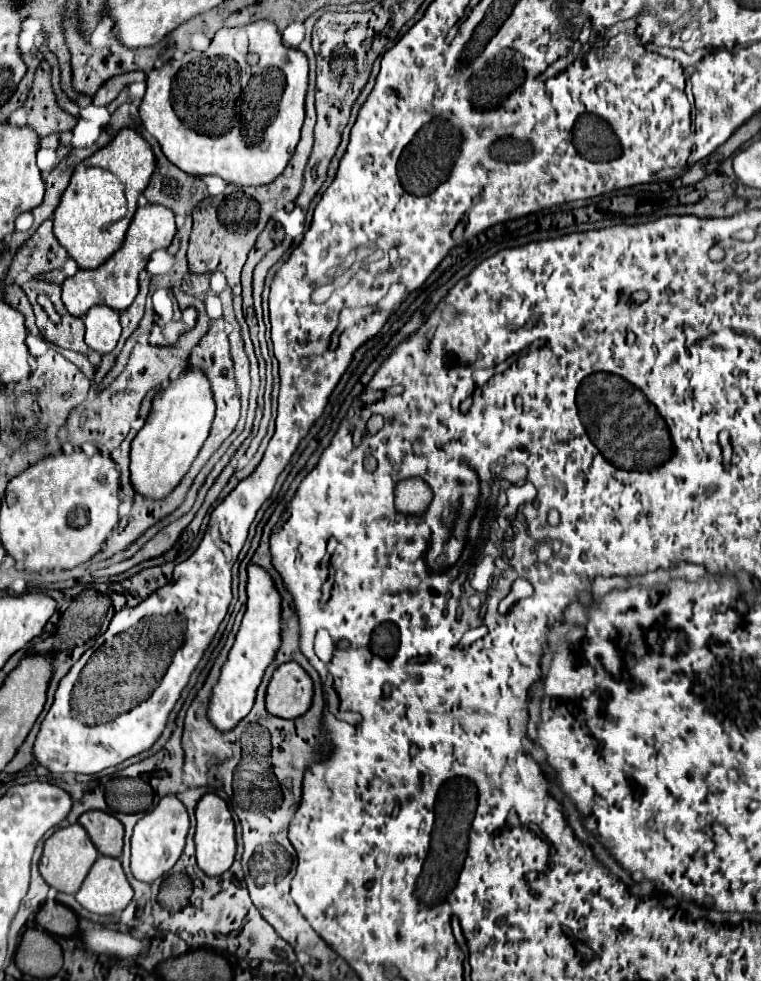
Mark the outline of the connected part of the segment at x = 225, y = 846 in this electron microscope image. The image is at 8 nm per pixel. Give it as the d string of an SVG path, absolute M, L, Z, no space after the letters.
M206 793L198 805L196 805L196 859L200 869L210 875L222 875L230 869L236 855L236 827L232 821L232 815L228 811L228 805L224 799L220 799L216 793Z

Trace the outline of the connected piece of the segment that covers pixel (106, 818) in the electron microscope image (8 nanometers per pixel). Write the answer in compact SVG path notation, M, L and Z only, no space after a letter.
M86 811L78 823L86 829L90 835L94 847L108 857L120 857L122 855L122 837L124 827L122 823L104 811Z

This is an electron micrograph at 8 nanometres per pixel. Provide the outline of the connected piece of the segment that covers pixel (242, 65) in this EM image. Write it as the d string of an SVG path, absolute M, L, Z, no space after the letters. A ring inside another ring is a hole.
M256 21L256 23L250 23L250 25L242 25L242 27L232 27L232 29L224 27L214 35L210 47L204 53L190 51L180 61L168 61L162 67L152 69L152 73L148 73L146 83L148 83L148 87L146 87L146 93L144 93L142 103L140 103L142 125L146 127L146 131L150 135L154 135L158 139L164 155L176 167L186 171L188 175L198 175L198 177L218 175L224 181L234 183L234 185L268 185L270 181L274 181L284 171L284 167L288 165L288 161L294 153L296 143L300 141L300 129L302 129L302 123L304 123L304 97L306 97L306 89L308 89L308 59L302 51L284 47L282 37L278 33L278 27L272 25L270 21ZM248 53L258 55L258 63L254 67L250 67L248 61L246 61Z

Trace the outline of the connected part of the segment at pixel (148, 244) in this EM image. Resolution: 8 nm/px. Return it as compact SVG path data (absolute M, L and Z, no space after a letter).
M164 205L138 207L138 211L128 227L124 245L98 269L92 269L92 271L80 269L74 277L68 277L62 283L62 301L68 309L68 313L74 317L84 317L92 305L108 305L114 311L128 309L138 293L140 271L146 267L146 263L154 251L166 249L172 243L174 233L176 233L174 213L168 207L164 207Z

